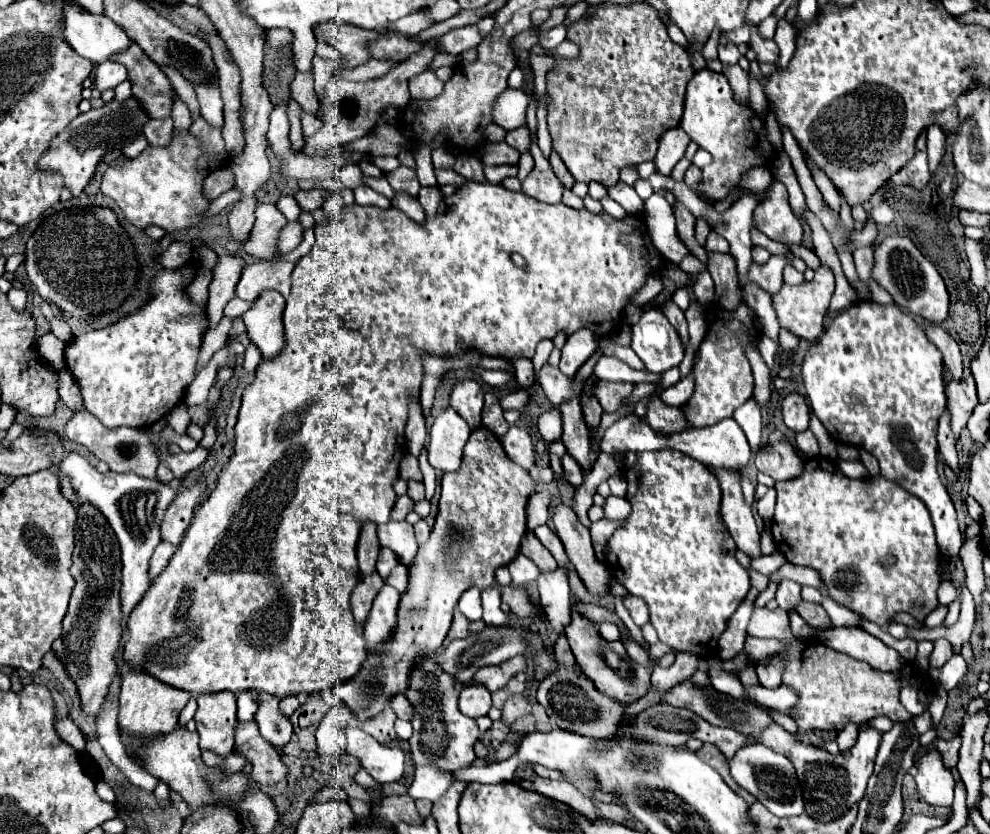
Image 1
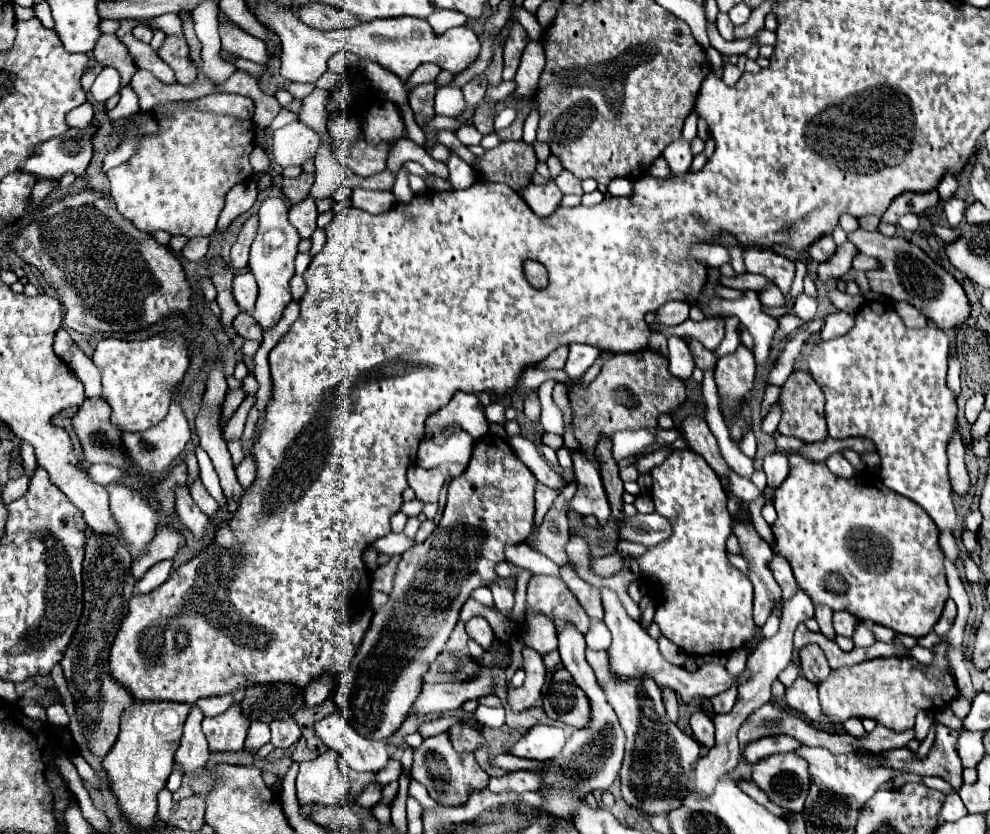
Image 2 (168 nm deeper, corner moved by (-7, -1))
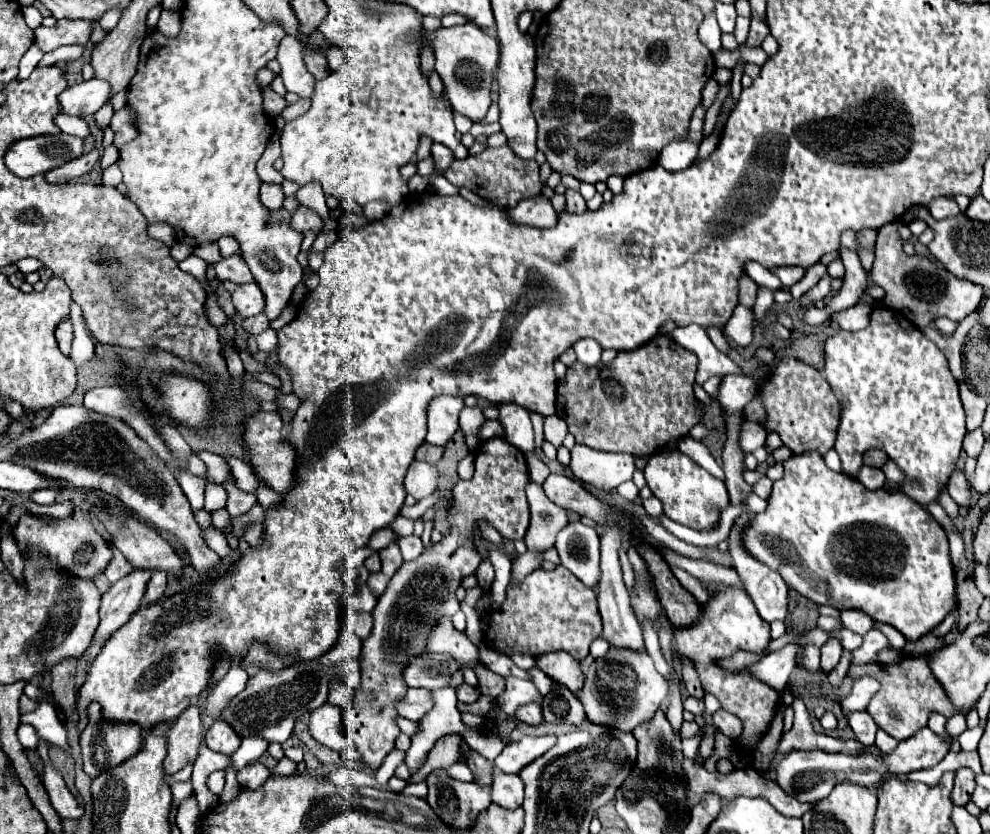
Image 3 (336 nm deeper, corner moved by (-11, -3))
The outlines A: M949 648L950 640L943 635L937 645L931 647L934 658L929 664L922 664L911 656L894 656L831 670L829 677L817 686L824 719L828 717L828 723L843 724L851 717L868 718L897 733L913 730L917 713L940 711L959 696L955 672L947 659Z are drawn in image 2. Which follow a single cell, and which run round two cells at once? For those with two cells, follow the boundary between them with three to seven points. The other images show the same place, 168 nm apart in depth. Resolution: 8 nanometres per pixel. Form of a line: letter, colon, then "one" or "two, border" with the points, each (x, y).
A: one

